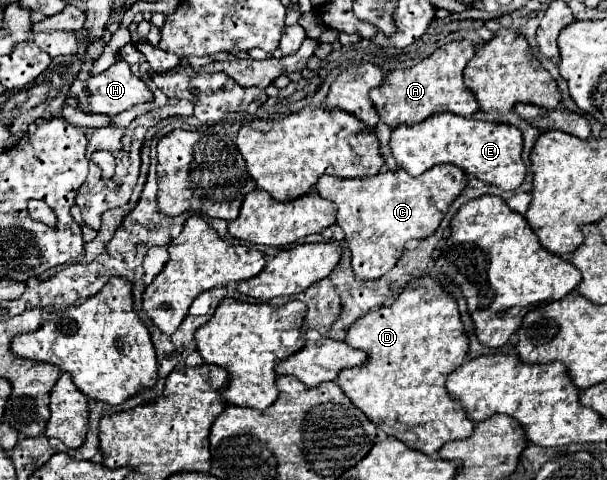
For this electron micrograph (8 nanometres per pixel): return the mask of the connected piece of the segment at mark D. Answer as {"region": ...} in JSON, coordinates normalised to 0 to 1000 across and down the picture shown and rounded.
{"region":[[[690,577],[674,585],[641,640],[624,640],[591,660],[572,685],[568,715],[605,731],[608,748],[591,765],[565,769],[555,785],[555,802],[578,831],[578,840],[585,840],[585,848],[591,848],[624,890],[624,898],[671,923],[700,948],[717,948],[736,919],[766,915],[779,902],[779,881],[769,873],[766,856],[740,831],[733,810],[736,781],[763,756],[763,744],[769,744],[769,702],[750,623],[736,615],[713,577]]]}

